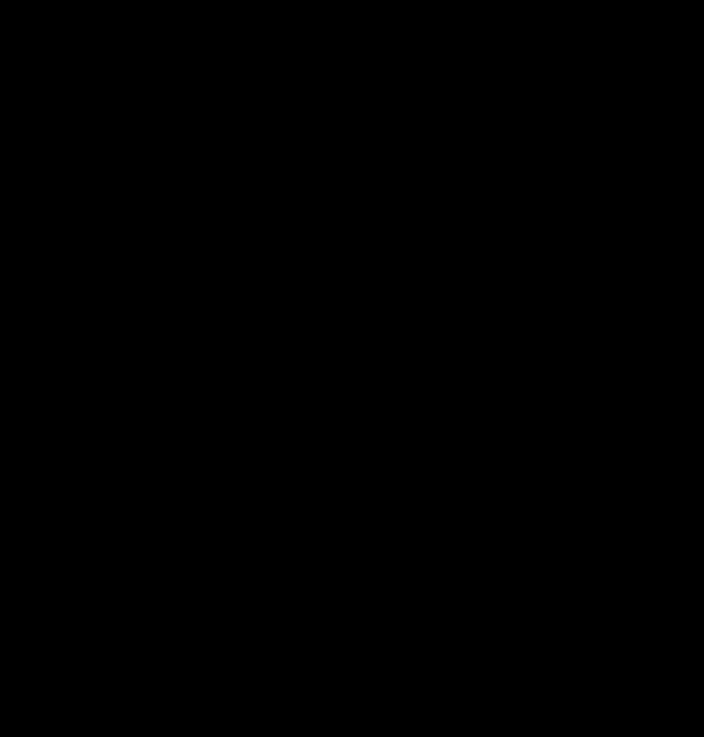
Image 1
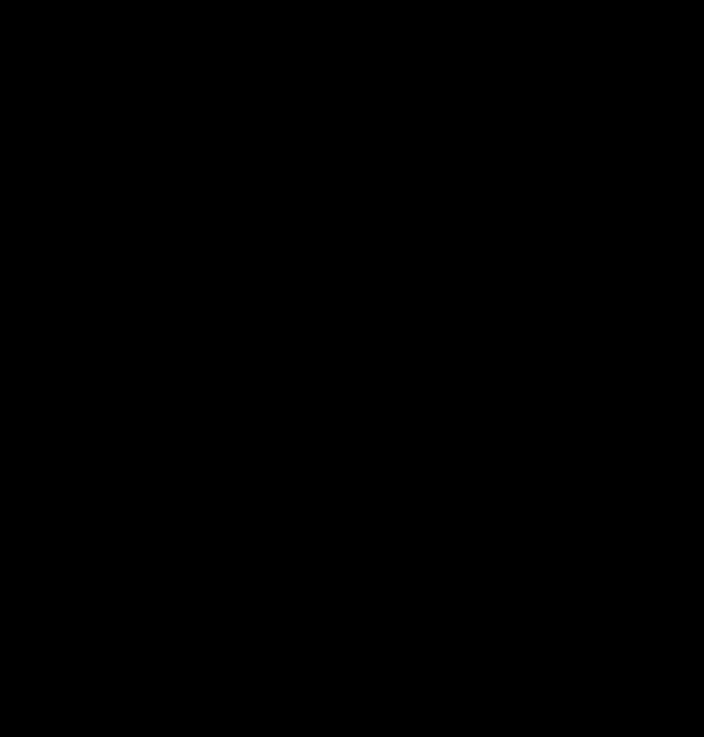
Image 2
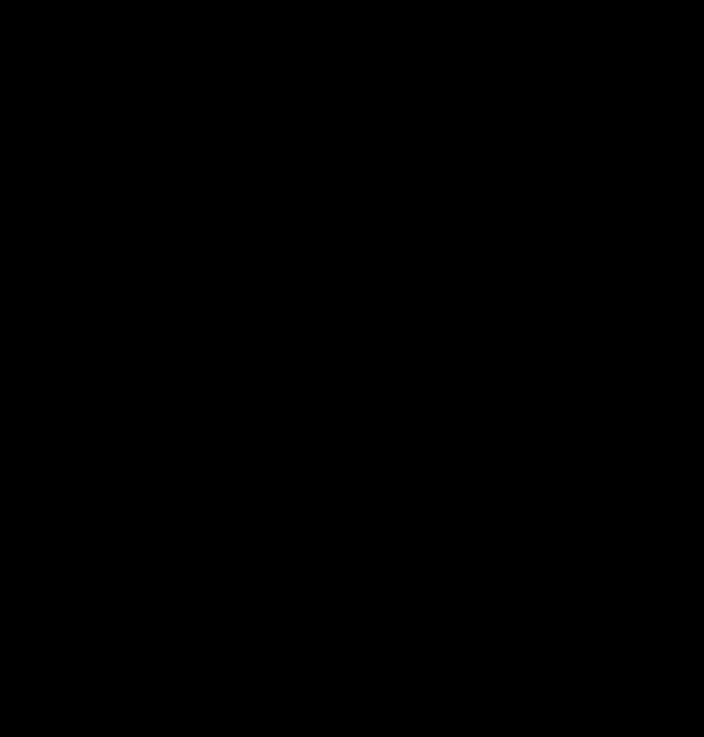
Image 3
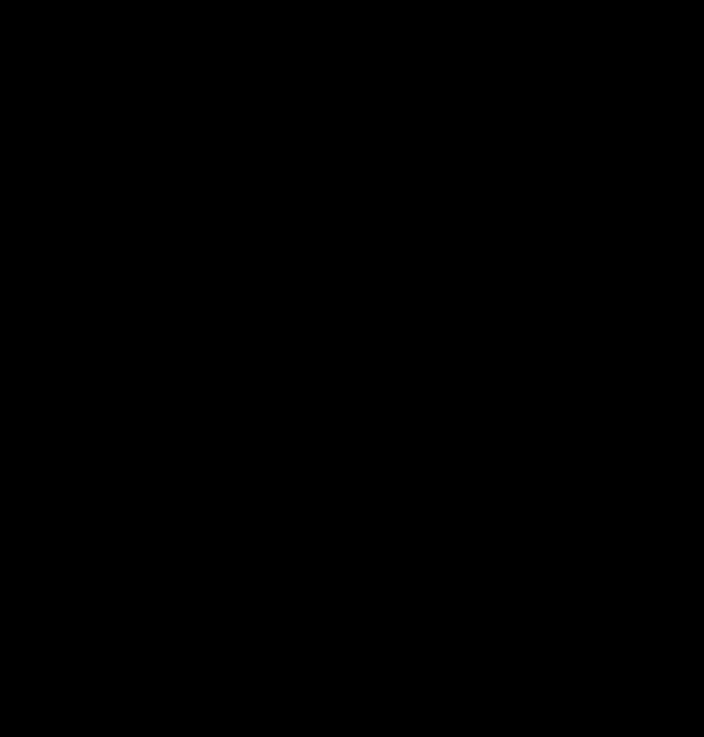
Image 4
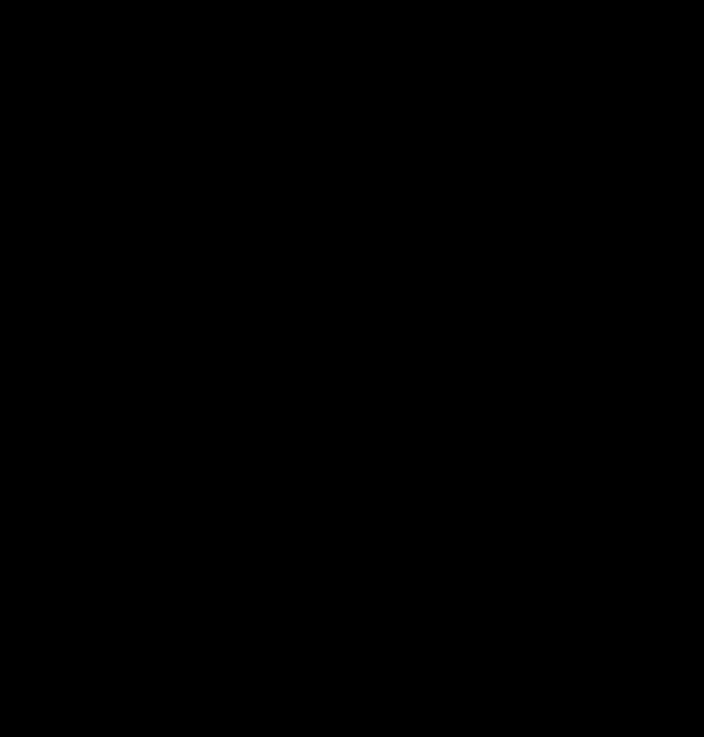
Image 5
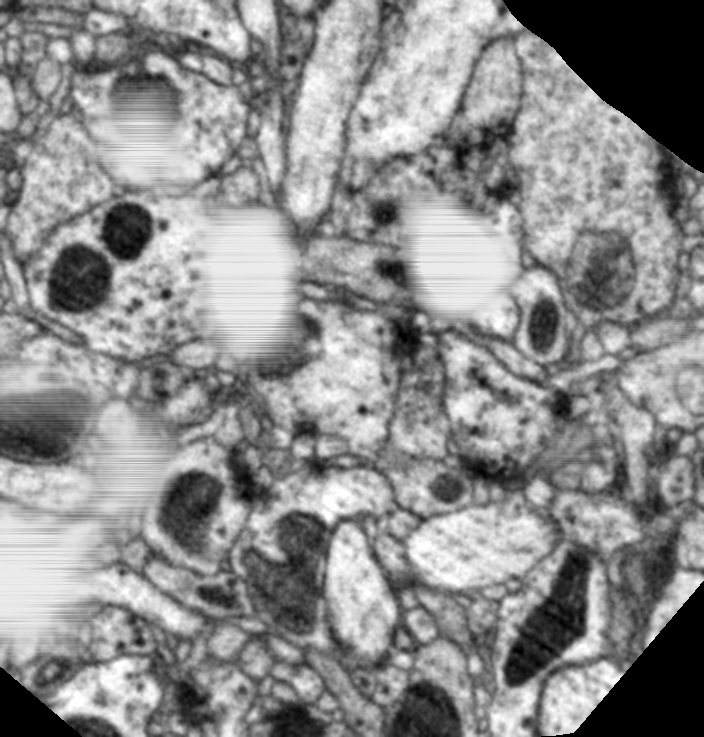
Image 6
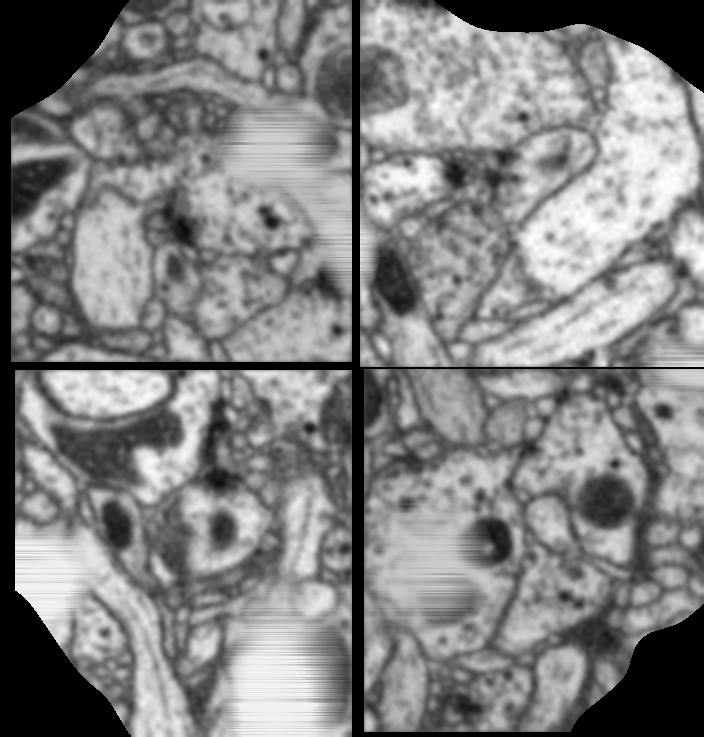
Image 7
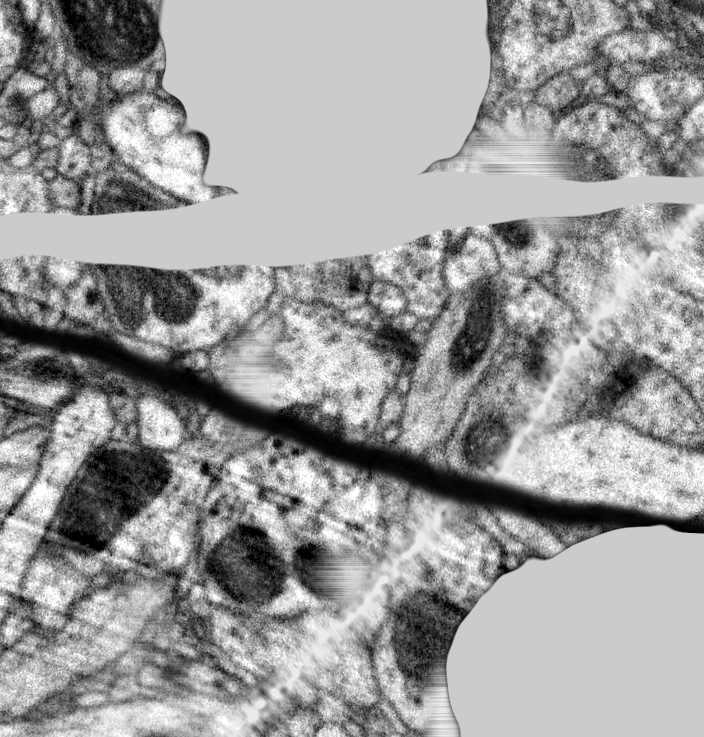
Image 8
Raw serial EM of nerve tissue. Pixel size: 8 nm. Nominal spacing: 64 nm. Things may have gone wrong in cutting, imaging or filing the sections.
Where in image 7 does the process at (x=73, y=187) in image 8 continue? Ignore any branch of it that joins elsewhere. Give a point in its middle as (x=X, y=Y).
(x=39, y=506)

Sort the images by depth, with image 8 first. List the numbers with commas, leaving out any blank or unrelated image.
8, 6, 7

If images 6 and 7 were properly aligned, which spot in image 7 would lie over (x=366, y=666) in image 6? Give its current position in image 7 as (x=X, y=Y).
(x=20, y=393)

